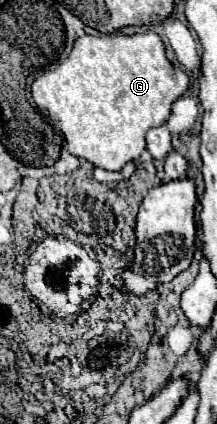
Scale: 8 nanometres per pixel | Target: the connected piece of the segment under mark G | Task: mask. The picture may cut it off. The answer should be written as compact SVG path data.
M135 33L135 35L83 35L75 41L69 57L57 67L45 70L31 85L31 97L53 129L61 131L67 149L75 157L91 161L95 167L107 171L119 171L125 163L139 159L145 151L145 133L151 127L163 125L171 115L171 105L189 87L189 77L183 69L171 65L165 57L163 41L157 33Z

